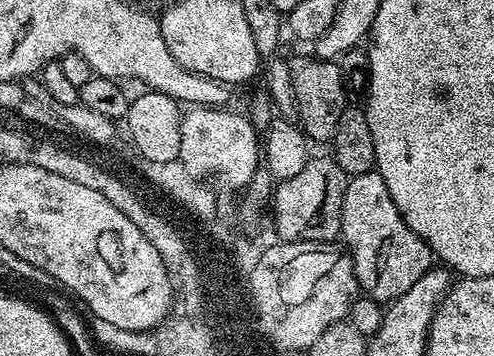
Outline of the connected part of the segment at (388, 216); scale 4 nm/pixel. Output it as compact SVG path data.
M375 169L349 177L346 196L342 200L340 238L348 255L352 258L356 279L360 281L360 290L367 297L373 298L374 301L381 304L390 304L398 296L410 292L410 288L414 288L414 284L418 284L420 277L434 266L432 249L408 227L406 220L398 212L394 200L390 200L386 180L382 180L382 176L377 174Z

